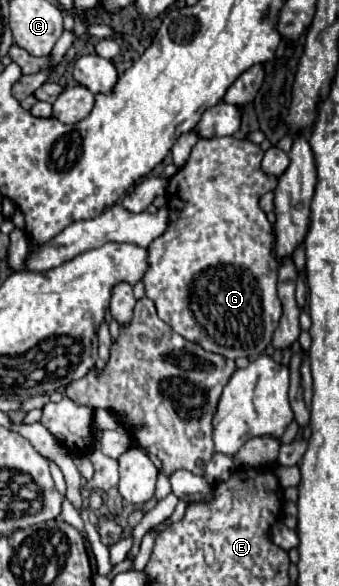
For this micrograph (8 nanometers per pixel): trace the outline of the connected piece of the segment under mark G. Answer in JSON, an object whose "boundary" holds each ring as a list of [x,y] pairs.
{"boundary":[[[236,137],[200,139],[194,145],[194,149],[190,153],[190,159],[186,161],[186,165],[180,167],[178,173],[168,179],[168,185],[166,185],[166,201],[168,201],[168,205],[170,205],[170,209],[174,213],[172,213],[172,217],[168,221],[168,229],[160,237],[156,237],[152,241],[152,245],[148,245],[148,269],[146,269],[144,277],[142,277],[142,281],[146,285],[146,297],[154,301],[156,311],[158,311],[158,317],[162,321],[166,321],[176,333],[180,333],[188,341],[202,345],[210,353],[218,353],[218,355],[224,355],[224,357],[230,357],[230,359],[246,357],[246,359],[252,361],[258,355],[262,355],[264,349],[270,345],[272,333],[276,331],[276,325],[280,321],[280,299],[276,297],[276,259],[272,255],[274,231],[272,231],[270,221],[266,219],[266,213],[258,207],[258,199],[264,193],[272,191],[276,187],[278,179],[274,175],[268,175],[268,173],[262,171],[262,167],[260,167],[262,155],[264,155],[264,151],[260,149],[260,145],[256,145],[252,141],[246,141],[246,139],[236,139]]]}

